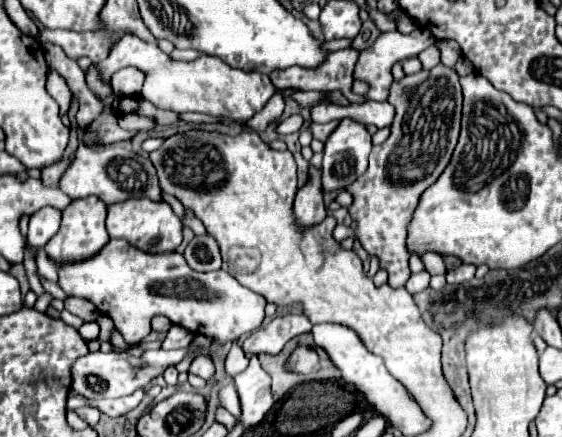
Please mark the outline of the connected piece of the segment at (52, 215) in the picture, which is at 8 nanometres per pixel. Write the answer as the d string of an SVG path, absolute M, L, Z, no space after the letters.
M42 208L30 218L28 224L28 246L32 250L40 250L60 228L60 210Z

